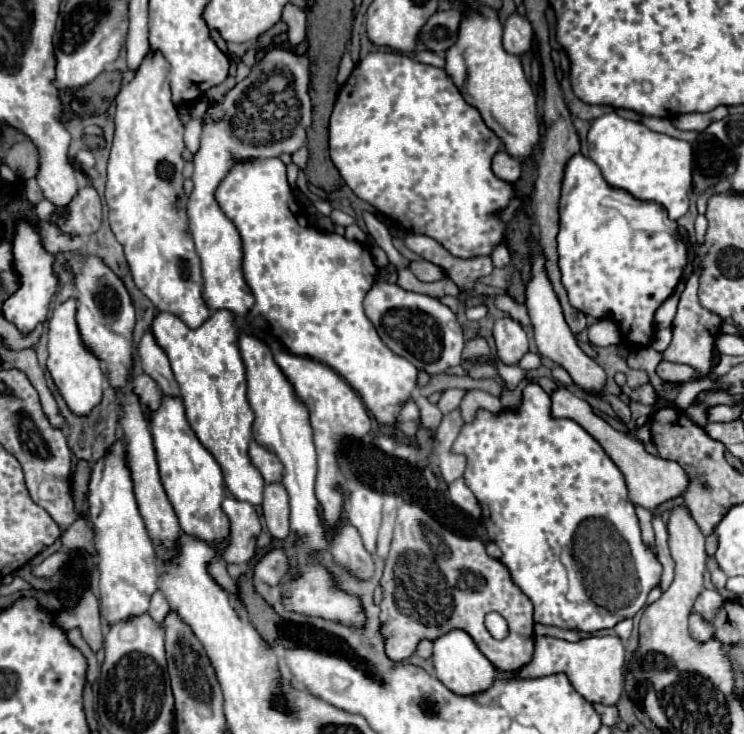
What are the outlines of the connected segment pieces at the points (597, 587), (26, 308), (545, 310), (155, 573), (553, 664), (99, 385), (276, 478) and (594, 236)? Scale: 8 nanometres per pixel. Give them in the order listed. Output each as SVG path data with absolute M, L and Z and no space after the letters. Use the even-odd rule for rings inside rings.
M528 384L526 390L524 390L522 406L518 410L514 410L514 412L506 410L506 412L502 412L498 416L488 414L488 412L478 412L478 416L476 416L476 420L472 424L464 424L464 428L462 428L460 436L458 436L458 440L454 442L452 450L460 452L460 454L466 454L466 458L468 458L468 466L466 466L466 472L464 472L466 486L480 500L482 520L484 520L486 532L488 532L490 540L502 550L500 562L504 562L504 566L508 566L516 586L532 600L532 604L534 604L534 622L544 624L544 626L556 626L556 628L564 628L564 630L594 634L598 630L606 630L606 628L616 626L616 622L622 622L624 618L634 618L646 606L646 598L648 598L650 590L660 584L660 560L656 558L654 550L644 544L644 540L640 536L640 524L638 524L638 518L634 514L632 502L628 502L628 490L626 490L624 476L616 468L616 464L608 458L608 454L602 450L602 446L580 424L576 424L574 420L568 420L568 418L560 418L560 420L550 418L550 396L540 386ZM574 540L580 544L580 566L584 568L586 580L588 580L588 586L590 586L590 598L586 602L568 602L564 598L564 594L566 594L566 570L560 564L560 550L566 544L572 544Z
M18 220L14 226L12 238L12 256L14 256L14 270L20 278L20 290L4 300L4 318L14 322L14 326L26 336L30 334L40 322L48 318L50 300L58 290L58 276L54 274L54 254L44 248L44 238L38 228L30 220Z
M534 242L534 256L532 256L532 280L526 286L526 308L528 308L528 314L530 314L532 326L534 326L534 338L536 338L540 354L546 356L546 358L550 358L550 360L554 360L562 368L566 368L566 372L570 374L570 378L574 380L574 384L580 386L584 392L588 392L588 394L600 394L600 392L604 392L606 374L604 374L602 366L596 364L596 360L588 358L578 348L574 334L570 332L568 324L564 322L560 302L558 302L558 298L556 298L556 294L554 294L554 290L550 286L550 280L546 278L544 258L542 258L536 242Z
M124 438L112 444L112 454L94 464L90 476L90 520L96 530L96 550L100 568L100 612L114 624L118 620L144 614L152 592L158 588L160 568L148 538L146 526L136 506L132 474L124 458Z
M536 636L536 650L530 664L526 664L518 678L542 678L550 674L564 672L580 696L588 702L600 704L618 704L624 688L624 646L618 636L602 638L584 638L580 642L566 642L552 636Z
M68 298L64 304L54 308L48 322L48 372L74 414L84 416L100 402L106 376L100 358L96 358L80 338L76 326L76 298Z
M254 440L250 442L250 460L260 470L266 484L282 482L282 476L284 476L282 462L272 452L268 452L260 444L256 444Z
M574 154L566 164L566 174L562 182L562 198L560 198L560 232L558 232L558 262L560 262L560 274L564 288L568 290L568 300L576 310L584 312L592 318L612 318L616 320L620 334L628 336L630 344L634 340L640 340L638 344L648 346L652 342L652 336L656 332L654 328L654 314L664 304L664 300L676 290L678 282L684 276L686 266L690 264L688 258L688 246L682 238L678 242L678 224L672 222L666 214L662 216L662 228L660 230L638 230L634 224L630 224L628 218L620 214L618 208L608 204L616 188L612 188L600 168L584 158L582 154Z

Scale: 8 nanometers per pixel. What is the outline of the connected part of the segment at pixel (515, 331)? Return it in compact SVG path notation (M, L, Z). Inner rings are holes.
M504 318L494 324L494 340L498 348L498 358L508 366L516 366L528 352L526 332L512 318Z

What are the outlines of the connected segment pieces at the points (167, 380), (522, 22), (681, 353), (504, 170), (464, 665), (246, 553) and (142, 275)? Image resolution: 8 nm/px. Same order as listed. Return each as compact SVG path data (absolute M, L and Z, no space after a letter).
M148 330L142 340L140 340L140 360L142 360L142 368L146 374L150 374L156 384L160 386L160 390L166 394L166 396L174 396L174 398L180 398L180 388L174 380L174 372L170 370L170 362L168 362L168 356L164 354L164 350L156 344L152 332Z
M510 14L504 24L504 50L516 56L522 56L530 52L532 38L534 38L534 32L530 22L520 14Z
M694 272L686 280L686 290L682 292L682 298L678 304L678 314L674 318L674 328L672 328L674 338L672 338L672 344L668 346L668 350L664 352L664 360L668 360L668 362L672 360L678 364L690 364L702 376L706 376L712 368L712 356L714 356L714 344L716 344L714 332L720 332L722 318L718 314L712 314L710 310L704 310L704 306L700 306L698 286L700 286L700 272Z
M500 150L494 160L492 160L492 170L498 178L506 180L506 182L516 182L520 178L520 162L516 158L512 158L508 152Z
M452 630L446 636L434 640L432 662L436 668L438 680L444 686L448 686L448 690L452 690L454 694L460 694L460 696L480 694L480 692L488 690L488 686L492 686L492 682L496 680L496 668L492 666L492 662L476 648L472 638L462 630Z
M226 498L222 510L230 518L230 544L224 550L228 564L248 564L256 558L256 540L262 532L260 518L250 502Z
M150 50L142 64L138 66L134 78L124 84L116 96L116 114L114 114L114 142L108 158L108 182L106 182L106 202L108 202L108 220L116 240L124 246L124 256L128 260L134 284L138 290L152 300L156 310L176 314L190 328L198 328L212 310L206 306L202 296L204 278L202 264L196 254L194 242L188 230L188 194L184 192L184 124L178 118L178 108L172 102L170 92L170 66L160 50Z

